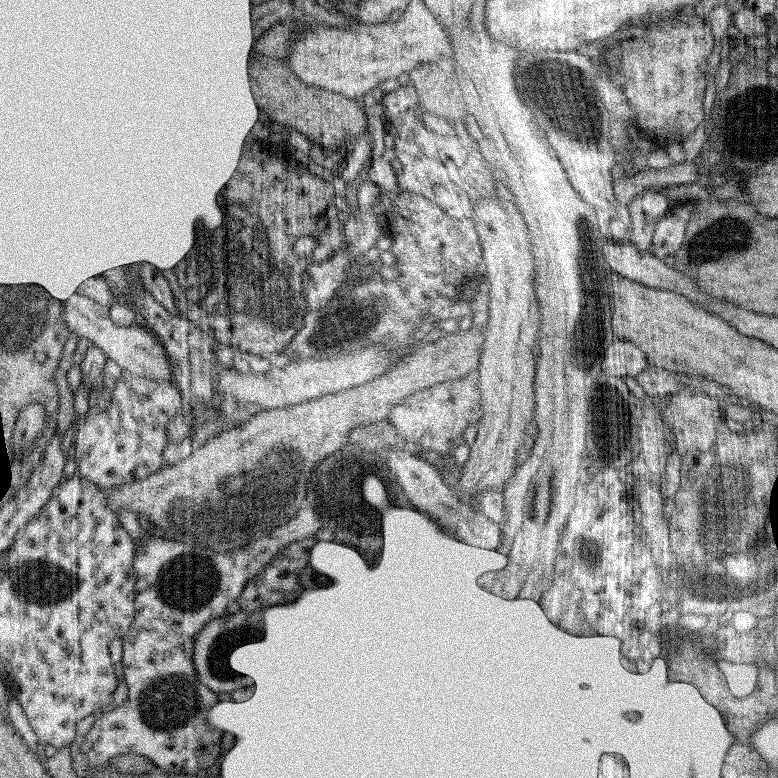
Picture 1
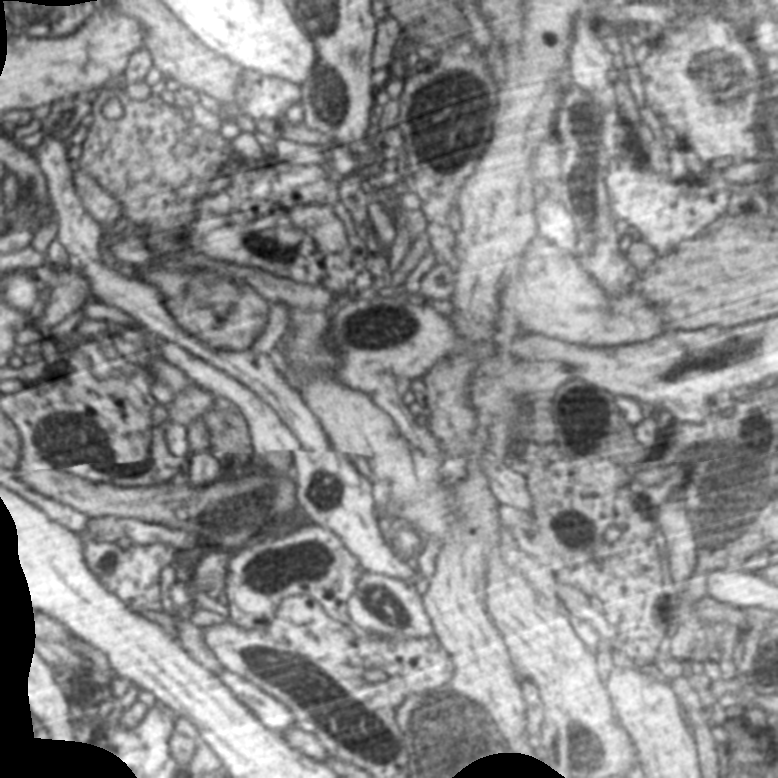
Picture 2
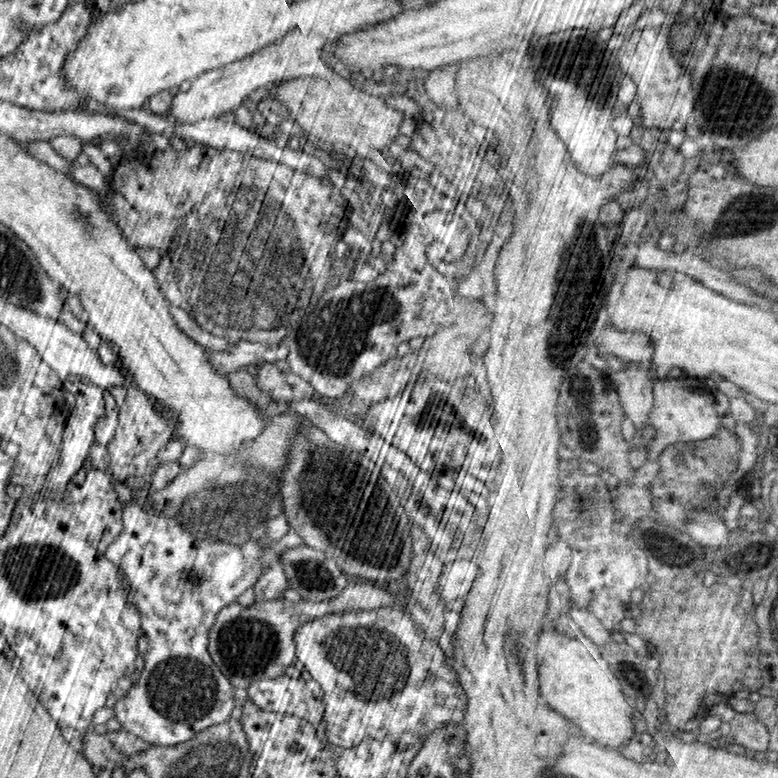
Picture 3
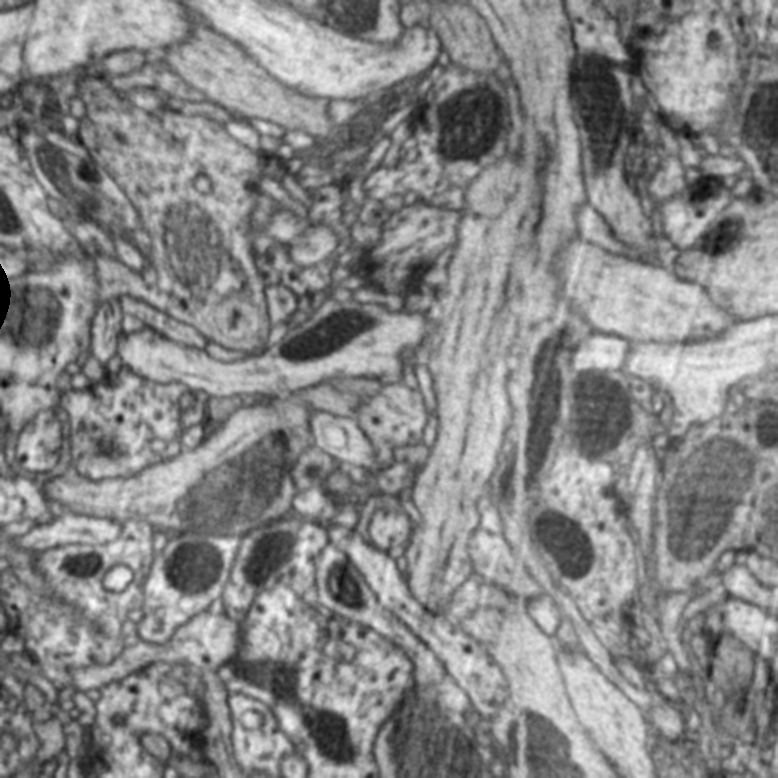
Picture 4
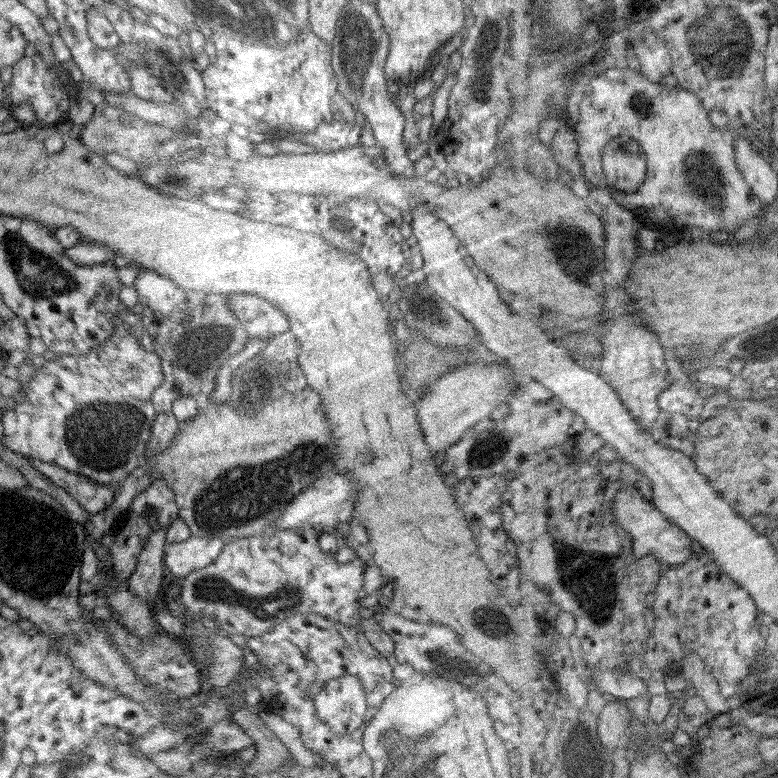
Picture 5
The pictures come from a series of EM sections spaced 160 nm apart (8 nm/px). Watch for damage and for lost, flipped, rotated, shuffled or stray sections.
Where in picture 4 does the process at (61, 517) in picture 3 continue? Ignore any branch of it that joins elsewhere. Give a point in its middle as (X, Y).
(58, 640)

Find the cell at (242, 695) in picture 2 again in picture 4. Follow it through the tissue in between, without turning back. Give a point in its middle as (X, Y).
(257, 744)

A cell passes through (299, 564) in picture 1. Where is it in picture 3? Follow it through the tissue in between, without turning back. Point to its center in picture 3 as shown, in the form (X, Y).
(270, 583)

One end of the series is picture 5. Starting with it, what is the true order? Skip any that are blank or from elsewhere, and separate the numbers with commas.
5, 2, 4, 1, 3

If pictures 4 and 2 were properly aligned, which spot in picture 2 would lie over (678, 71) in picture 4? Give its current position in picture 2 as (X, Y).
(673, 87)

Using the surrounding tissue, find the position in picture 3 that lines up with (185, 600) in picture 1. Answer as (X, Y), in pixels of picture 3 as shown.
(190, 595)

